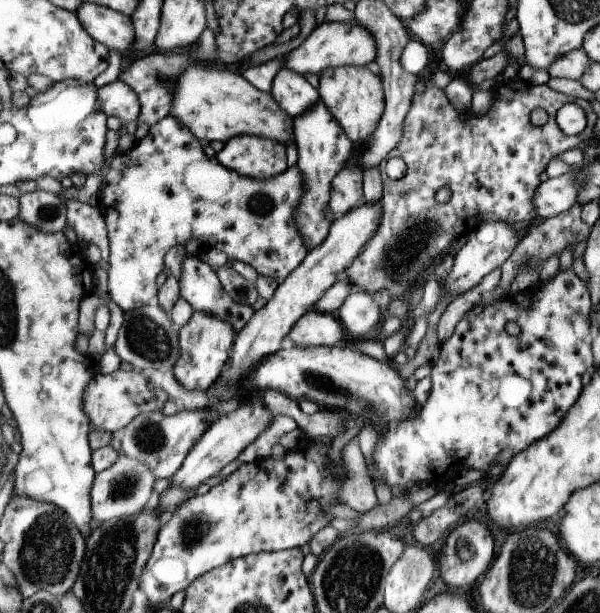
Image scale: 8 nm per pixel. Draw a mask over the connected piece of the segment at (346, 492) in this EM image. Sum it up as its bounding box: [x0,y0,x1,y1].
[338,435,379,513]

